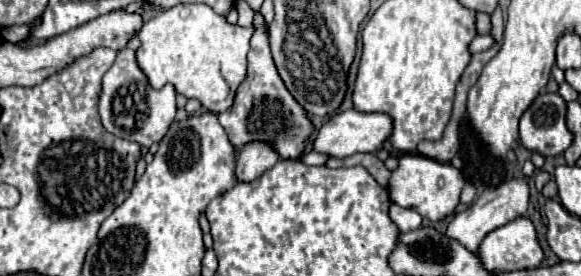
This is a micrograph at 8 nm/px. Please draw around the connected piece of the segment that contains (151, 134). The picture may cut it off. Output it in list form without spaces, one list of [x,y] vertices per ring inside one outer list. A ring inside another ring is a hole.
[[[123,48],[117,52],[117,60],[111,66],[111,70],[103,76],[101,96],[99,96],[99,116],[105,130],[111,132],[113,136],[127,138],[131,142],[137,142],[139,146],[149,148],[151,144],[159,142],[169,130],[169,124],[173,122],[177,112],[176,96],[173,84],[155,90],[149,84],[143,70],[139,68],[135,50]]]

